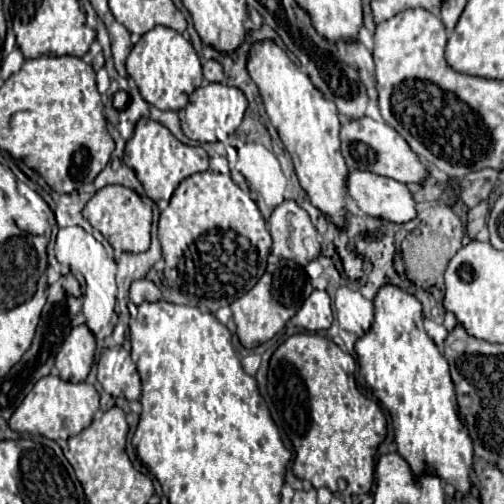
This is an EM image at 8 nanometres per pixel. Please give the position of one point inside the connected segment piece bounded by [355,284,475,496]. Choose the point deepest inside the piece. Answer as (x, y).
(408, 375)

